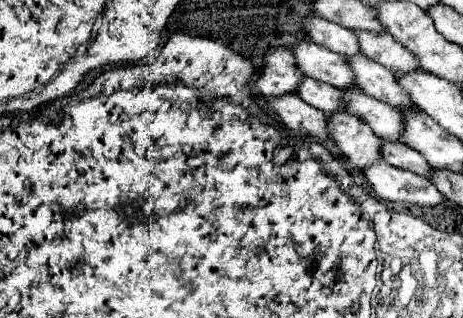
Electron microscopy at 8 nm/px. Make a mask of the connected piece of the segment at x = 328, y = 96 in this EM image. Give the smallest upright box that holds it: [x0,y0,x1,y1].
[298,78,346,114]

